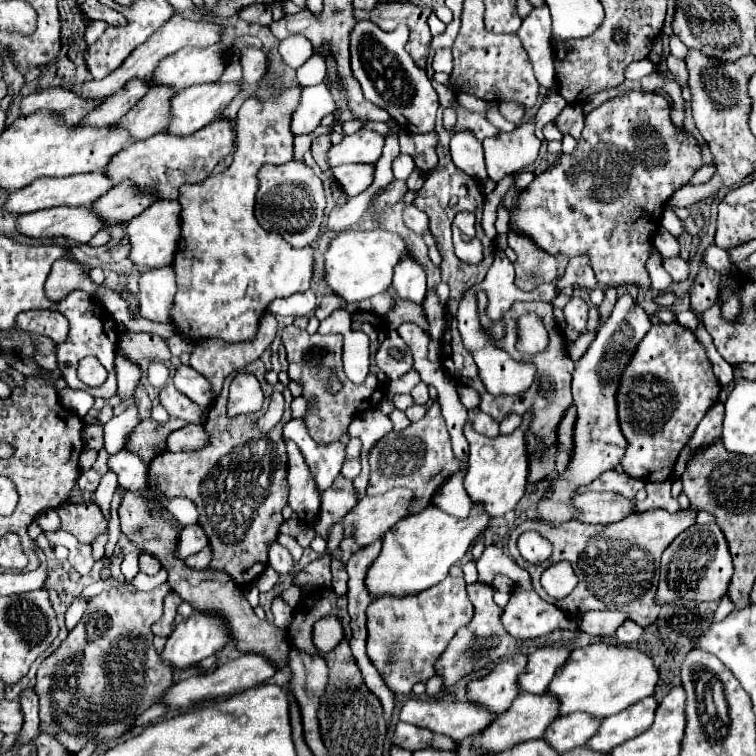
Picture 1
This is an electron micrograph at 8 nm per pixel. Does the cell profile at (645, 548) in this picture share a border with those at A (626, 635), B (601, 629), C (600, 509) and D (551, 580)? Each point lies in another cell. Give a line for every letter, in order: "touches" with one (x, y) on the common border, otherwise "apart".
A: touches (635, 622)
B: touches (604, 609)
C: touches (602, 524)
D: touches (572, 570)

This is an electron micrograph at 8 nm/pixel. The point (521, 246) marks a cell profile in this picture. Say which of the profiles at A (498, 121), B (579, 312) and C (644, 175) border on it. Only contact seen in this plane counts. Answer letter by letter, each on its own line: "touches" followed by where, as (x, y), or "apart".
A: apart
B: apart
C: touches (533, 243)

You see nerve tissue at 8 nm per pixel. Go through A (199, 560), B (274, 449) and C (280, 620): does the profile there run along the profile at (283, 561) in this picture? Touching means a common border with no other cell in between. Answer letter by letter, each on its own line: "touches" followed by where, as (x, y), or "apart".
A: apart
B: touches (267, 552)
C: apart

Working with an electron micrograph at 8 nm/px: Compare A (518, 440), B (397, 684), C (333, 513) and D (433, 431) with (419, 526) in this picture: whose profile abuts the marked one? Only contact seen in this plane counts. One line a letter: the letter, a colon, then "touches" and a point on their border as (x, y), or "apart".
A: touches (483, 507)
B: touches (411, 593)
C: apart
D: touches (421, 510)

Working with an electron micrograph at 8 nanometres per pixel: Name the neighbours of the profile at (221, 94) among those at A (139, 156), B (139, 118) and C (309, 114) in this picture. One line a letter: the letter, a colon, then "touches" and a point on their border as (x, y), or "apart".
A: touches (190, 133)
B: touches (170, 110)
C: apart

